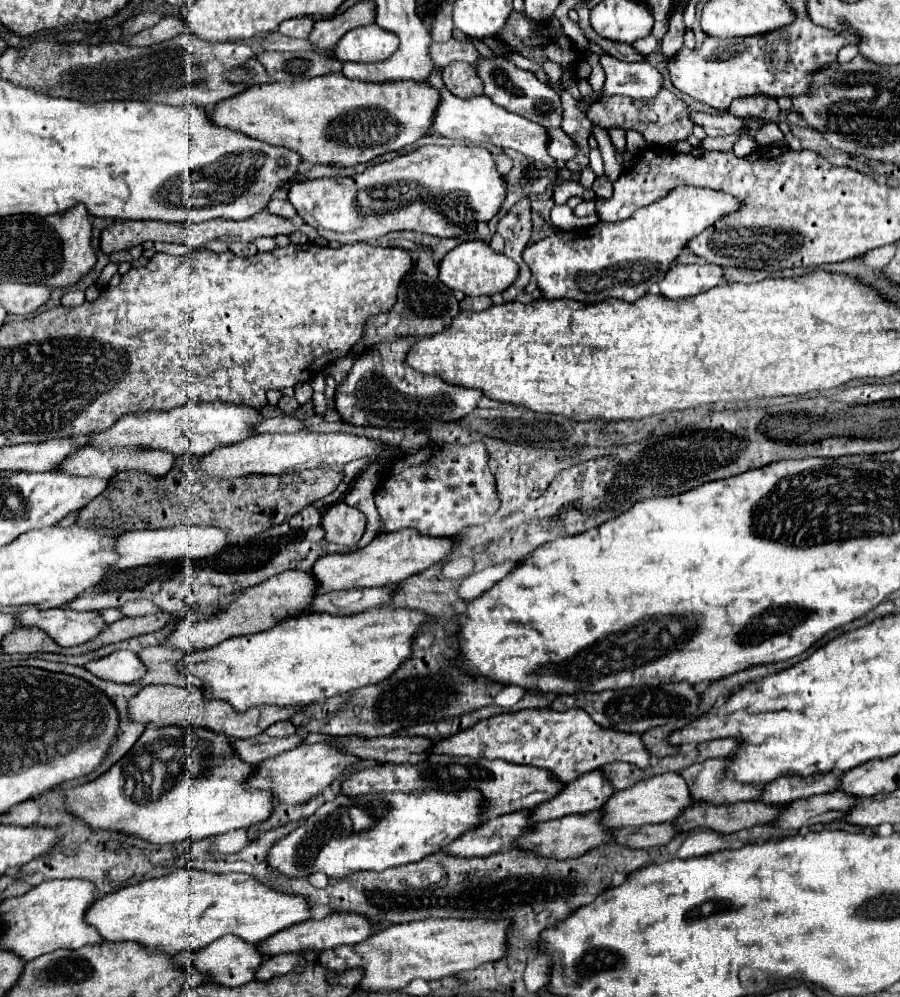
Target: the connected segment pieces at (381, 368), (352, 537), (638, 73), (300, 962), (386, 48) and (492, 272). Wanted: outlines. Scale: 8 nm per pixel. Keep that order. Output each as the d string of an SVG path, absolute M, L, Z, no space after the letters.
M405 336L405 340L393 340L393 344L377 344L375 348L365 348L355 354L353 368L335 392L335 412L341 422L349 426L373 426L373 428L399 428L407 426L415 430L431 428L439 422L455 422L473 412L483 398L477 388L457 388L455 384L445 384L439 376L425 376L413 372L405 364L405 352L413 348L417 338Z
M337 502L325 510L321 524L325 528L327 542L355 548L365 532L367 518L357 508L351 508L345 502Z
M601 54L601 66L607 74L605 86L595 96L623 94L631 98L653 98L663 88L663 76L649 62L645 64L625 64L609 54Z
M279 954L279 956L271 956L267 962L261 964L261 968L257 970L257 980L269 980L275 976L283 976L293 972L297 966L305 966L305 958L301 954Z
M377 24L361 26L345 34L335 46L335 58L341 62L381 62L399 48L397 36Z
M481 240L463 242L449 250L439 264L439 280L451 290L459 290L465 296L493 296L507 290L519 274L519 266L505 254L495 254Z

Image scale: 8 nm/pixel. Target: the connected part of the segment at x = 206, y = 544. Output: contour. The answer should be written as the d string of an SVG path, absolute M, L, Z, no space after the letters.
M173 526L173 528L161 528L161 530L131 530L123 532L117 540L117 552L119 562L117 568L133 568L133 566L147 566L157 562L169 562L177 558L189 558L189 560L201 560L207 556L213 556L221 552L227 546L227 536L221 528L215 526Z

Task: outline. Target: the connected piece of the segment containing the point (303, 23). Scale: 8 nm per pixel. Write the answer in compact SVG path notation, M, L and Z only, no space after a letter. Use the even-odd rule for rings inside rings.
M309 16L293 18L293 20L285 20L285 22L281 22L279 32L285 34L285 36L291 36L291 38L307 38L309 32L313 30L313 24L315 24L315 20L309 18Z

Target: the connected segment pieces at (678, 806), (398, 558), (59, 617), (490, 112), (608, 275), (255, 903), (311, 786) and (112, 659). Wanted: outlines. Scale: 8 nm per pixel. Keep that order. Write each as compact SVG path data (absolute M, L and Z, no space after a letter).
M669 772L669 774L641 780L631 788L617 790L611 796L611 800L603 806L603 810L605 810L603 824L609 828L625 828L625 826L645 826L645 824L671 822L681 812L685 812L685 808L689 808L693 804L695 804L695 800L693 800L693 796L689 796L689 786L685 784L685 780L681 780L681 774Z
M409 528L397 532L381 532L373 538L373 542L361 550L353 550L349 554L327 554L319 558L313 566L313 576L319 580L317 594L335 592L335 590L351 590L351 588L375 588L375 586L397 586L399 582L411 578L427 570L429 566L441 562L445 556L457 548L455 538L435 538L421 536Z
M21 606L17 614L23 626L45 630L61 646L87 644L101 634L101 628L107 626L99 612L77 612L69 608L41 610L37 606Z
M447 88L441 90L441 104L437 108L437 114L433 118L431 130L439 132L445 138L457 140L461 144L475 144L475 146L499 146L499 148L511 148L521 152L533 162L541 162L545 166L555 168L555 160L547 152L549 134L539 124L533 124L531 120L525 120L513 112L507 112L505 108L493 104L487 96L475 96L469 100L453 96Z
M677 186L665 198L637 210L623 222L597 222L591 228L555 232L525 248L523 260L531 268L545 298L571 298L579 302L599 302L619 298L635 302L657 284L685 244L727 214L737 212L737 198L695 186Z
M179 868L171 874L151 878L147 882L139 882L135 886L121 888L119 892L107 894L105 898L97 900L91 910L87 912L87 922L99 930L103 940L107 942L121 942L121 940L137 940L143 946L149 948L161 948L167 954L177 952L193 952L209 946L213 940L235 934L251 944L261 944L273 934L295 926L299 922L305 922L313 918L311 902L307 896L293 894L293 892L279 892L265 882L253 880L251 876L229 872L229 874L209 874L203 870L191 870L191 868Z
M309 744L309 746L297 746L289 752L283 752L275 758L269 758L261 764L257 764L257 772L253 778L249 778L249 786L253 788L267 788L271 790L277 800L283 804L303 804L309 798L321 794L325 788L333 784L343 772L347 772L351 766L361 762L357 756L349 756L349 752L341 752L335 744Z
M117 650L101 660L85 664L85 668L111 682L137 682L141 676L145 676L145 664L141 664L137 652L131 650Z

